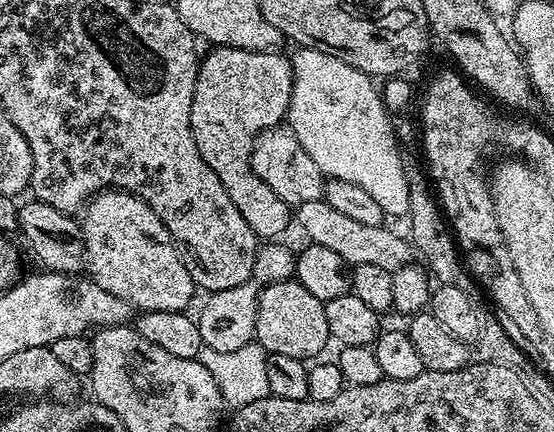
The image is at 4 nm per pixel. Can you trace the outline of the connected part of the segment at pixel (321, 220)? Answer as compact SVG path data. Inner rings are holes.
M324 198L306 203L298 203L295 207L295 223L310 235L312 242L319 247L332 249L339 253L347 265L383 265L391 273L399 267L410 262L410 244L400 239L393 231L388 231L388 226L372 227L359 225L359 221L351 221L351 217L343 217L339 209L331 209L331 205ZM409 246L409 247L408 247Z

